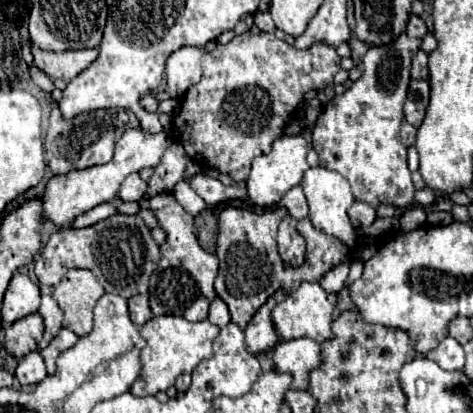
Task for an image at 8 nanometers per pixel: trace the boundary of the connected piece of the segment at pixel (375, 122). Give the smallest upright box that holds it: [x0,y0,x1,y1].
[312,16,428,206]

